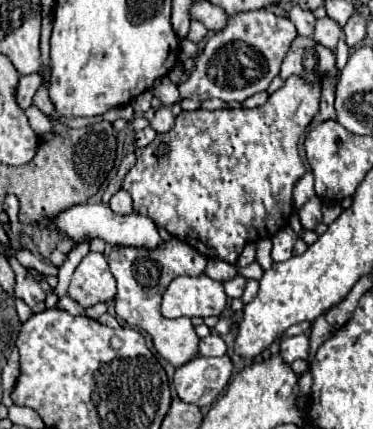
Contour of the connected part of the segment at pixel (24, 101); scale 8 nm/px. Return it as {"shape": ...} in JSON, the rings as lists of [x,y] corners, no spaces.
{"shape":[[[48,65],[44,69],[44,73],[32,73],[32,75],[24,75],[20,77],[20,83],[18,83],[18,93],[16,93],[16,101],[22,109],[28,109],[34,101],[34,95],[36,91],[42,87],[42,85],[50,85],[50,73],[52,73],[52,65]]]}

